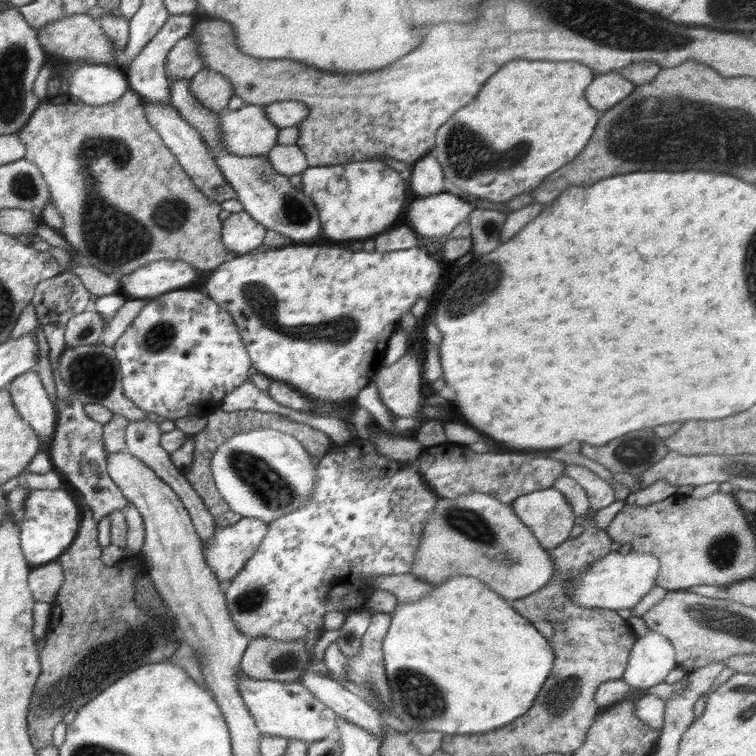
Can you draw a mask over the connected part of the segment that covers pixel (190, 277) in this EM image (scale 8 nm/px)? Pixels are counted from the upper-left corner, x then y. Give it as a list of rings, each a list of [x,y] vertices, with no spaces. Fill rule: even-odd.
[[[158,260],[127,274],[122,279],[121,289],[122,292],[126,292],[126,294],[130,294],[134,298],[146,298],[146,296],[154,298],[154,296],[169,293],[174,289],[188,288],[190,284],[196,282],[199,274],[202,274],[202,272],[193,270],[192,266],[188,262],[184,262],[184,260]]]

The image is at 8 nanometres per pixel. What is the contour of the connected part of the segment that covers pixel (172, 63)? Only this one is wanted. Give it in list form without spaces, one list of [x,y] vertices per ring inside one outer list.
[[[187,35],[179,40],[168,52],[166,57],[166,78],[192,78],[204,68],[204,60],[198,54],[198,42],[194,36]]]

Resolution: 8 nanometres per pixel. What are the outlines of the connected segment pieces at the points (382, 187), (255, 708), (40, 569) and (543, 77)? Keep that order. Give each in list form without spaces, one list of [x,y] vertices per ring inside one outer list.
[[[356,161],[330,166],[308,167],[302,174],[303,194],[318,209],[326,241],[362,242],[375,238],[398,220],[406,200],[406,181],[384,161]]]
[[[240,668],[236,676],[238,676],[236,686],[242,696],[242,702],[263,735],[300,739],[309,744],[334,735],[339,716],[320,701],[312,691],[306,689],[300,681],[281,683],[252,679],[244,675]]]
[[[57,561],[33,566],[27,584],[34,602],[52,603],[64,580],[63,568]]]
[[[514,60],[510,66],[502,68],[502,72],[492,74],[490,80],[486,80],[486,84],[482,86],[482,90],[474,96],[474,100],[469,102],[465,108],[458,110],[458,113],[452,114],[450,120],[448,120],[446,124],[442,124],[436,132],[433,153],[442,167],[447,185],[451,187],[456,194],[459,194],[460,191],[464,191],[464,194],[468,194],[468,196],[500,203],[508,202],[508,200],[516,198],[518,194],[524,194],[524,192],[527,193],[530,192],[530,190],[534,190],[549,174],[556,172],[556,170],[562,168],[562,166],[566,166],[568,162],[572,162],[572,160],[584,150],[586,142],[588,142],[590,136],[594,134],[594,128],[596,128],[598,120],[602,118],[602,112],[591,108],[590,104],[587,104],[584,92],[586,92],[587,86],[593,81],[595,76],[596,73],[584,63],[578,64],[578,62],[566,62],[562,60],[528,60],[528,62],[526,62],[526,60]]]

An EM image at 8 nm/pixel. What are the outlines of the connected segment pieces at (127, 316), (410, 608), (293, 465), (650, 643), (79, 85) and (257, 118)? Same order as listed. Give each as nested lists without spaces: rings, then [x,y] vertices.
[[[128,299],[122,303],[119,310],[115,312],[115,316],[107,324],[107,328],[104,329],[104,334],[99,339],[99,343],[113,348],[122,334],[133,324],[136,316],[145,305],[146,300]]]
[[[450,576],[448,581],[438,584],[437,588],[426,594],[424,598],[416,600],[416,602],[408,602],[408,604],[396,604],[392,610],[392,622],[390,628],[382,640],[383,661],[385,662],[385,674],[388,680],[388,688],[390,688],[390,696],[392,696],[392,704],[394,704],[394,713],[401,720],[402,728],[405,734],[412,735],[416,732],[438,732],[447,734],[484,734],[498,730],[506,724],[510,724],[516,718],[526,714],[538,692],[542,690],[544,682],[548,680],[552,666],[554,666],[554,651],[550,647],[550,643],[546,641],[544,635],[538,632],[538,629],[510,604],[510,602],[501,597],[496,591],[491,590],[484,582],[478,581],[478,578],[464,576]]]
[[[264,428],[236,434],[212,455],[212,477],[232,511],[243,517],[272,522],[308,501],[316,481],[316,465],[302,444],[276,429]]]
[[[646,626],[646,634],[637,638],[635,645],[630,650],[630,656],[626,664],[626,670],[621,678],[626,681],[626,684],[634,688],[648,689],[656,684],[660,684],[665,679],[665,676],[677,666],[675,661],[675,650],[668,638],[650,630]]]
[[[86,63],[76,70],[70,64],[62,66],[63,78],[68,82],[68,93],[92,106],[113,104],[129,89],[124,71],[106,63]]]
[[[245,105],[238,110],[227,110],[220,114],[220,132],[222,132],[222,148],[234,156],[266,156],[277,144],[278,131],[263,112],[262,105]]]

